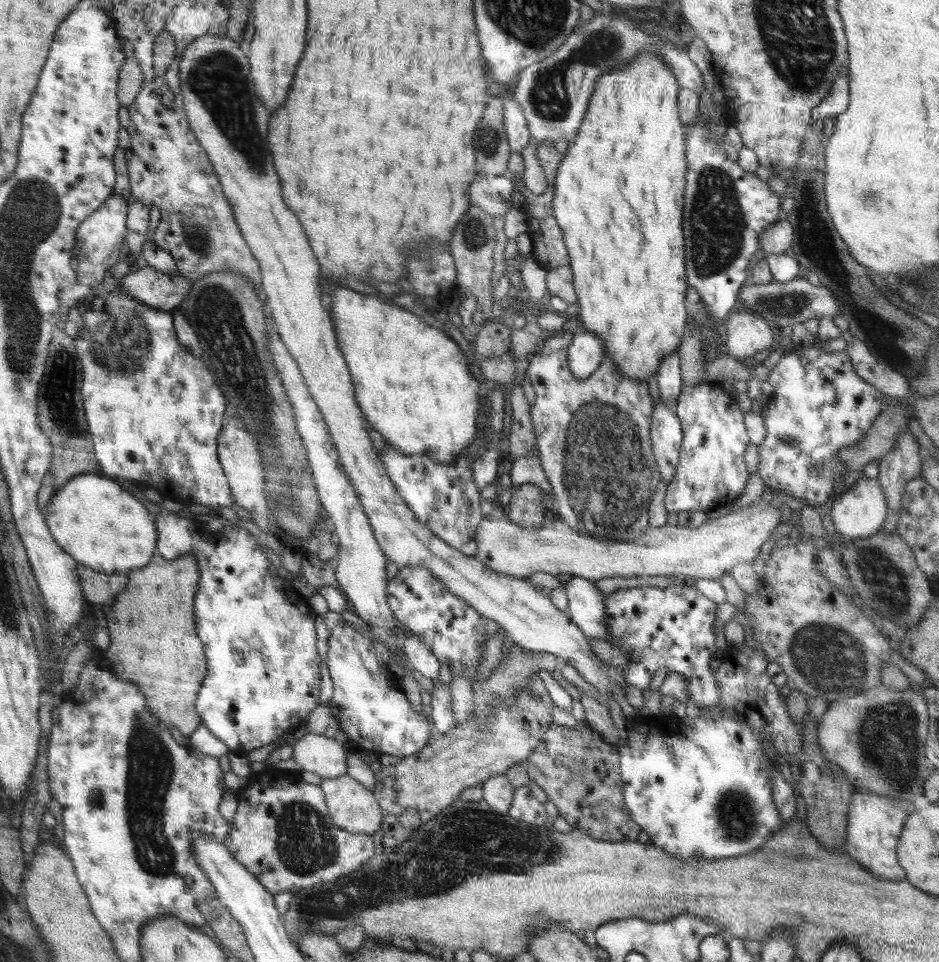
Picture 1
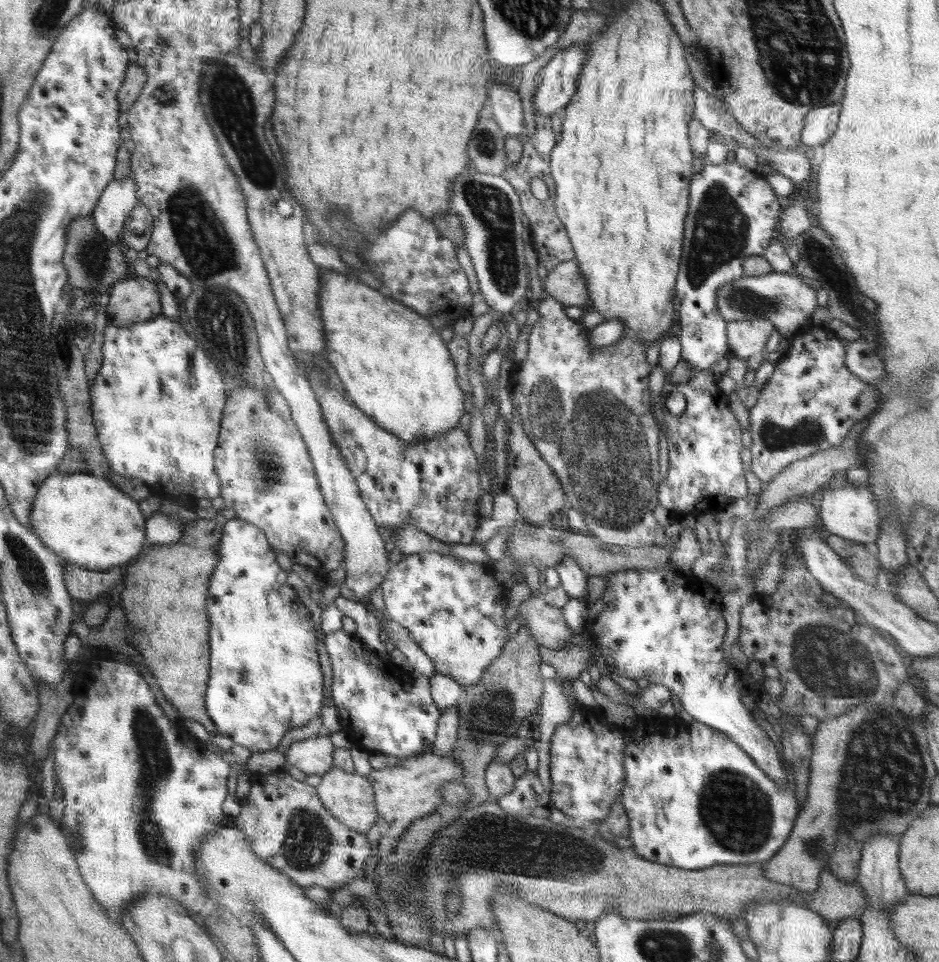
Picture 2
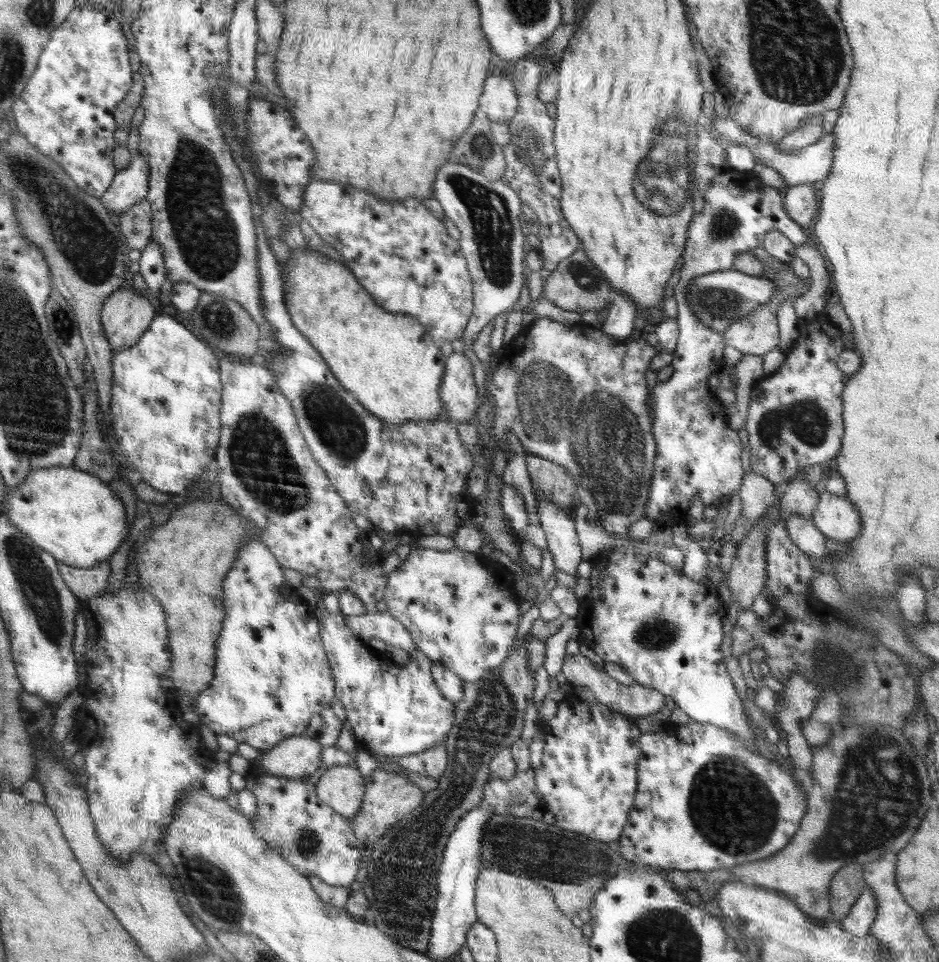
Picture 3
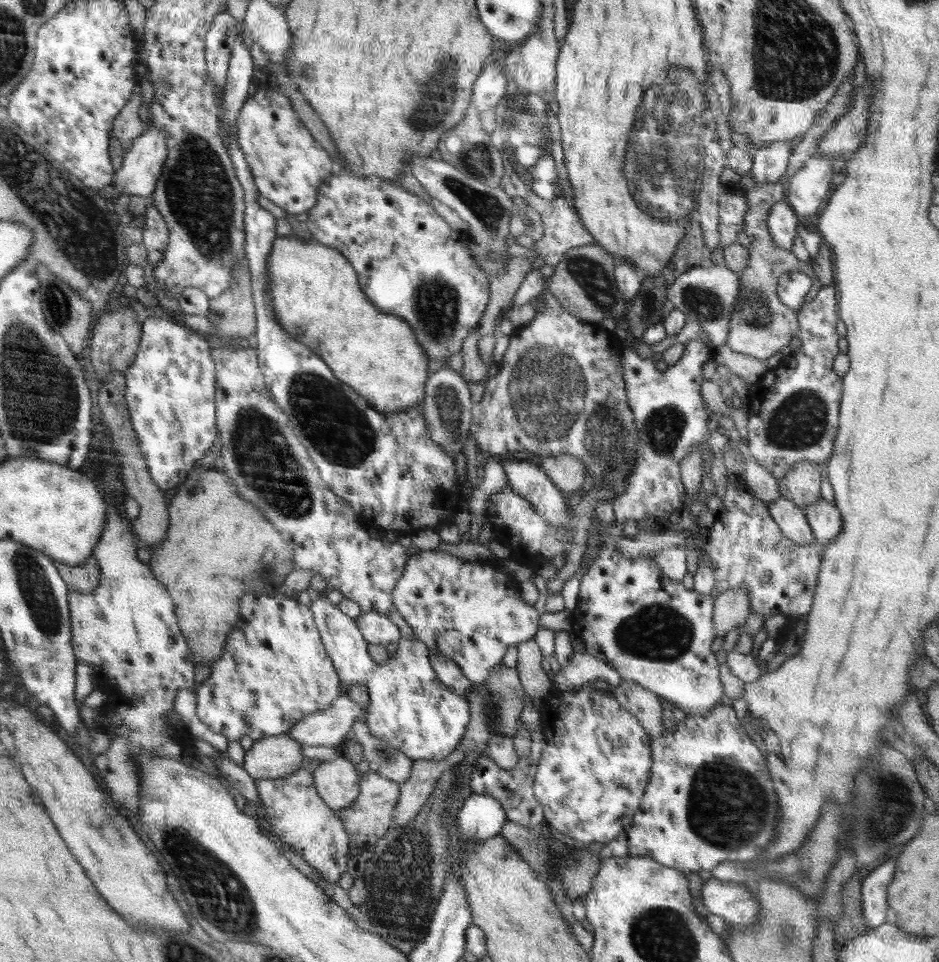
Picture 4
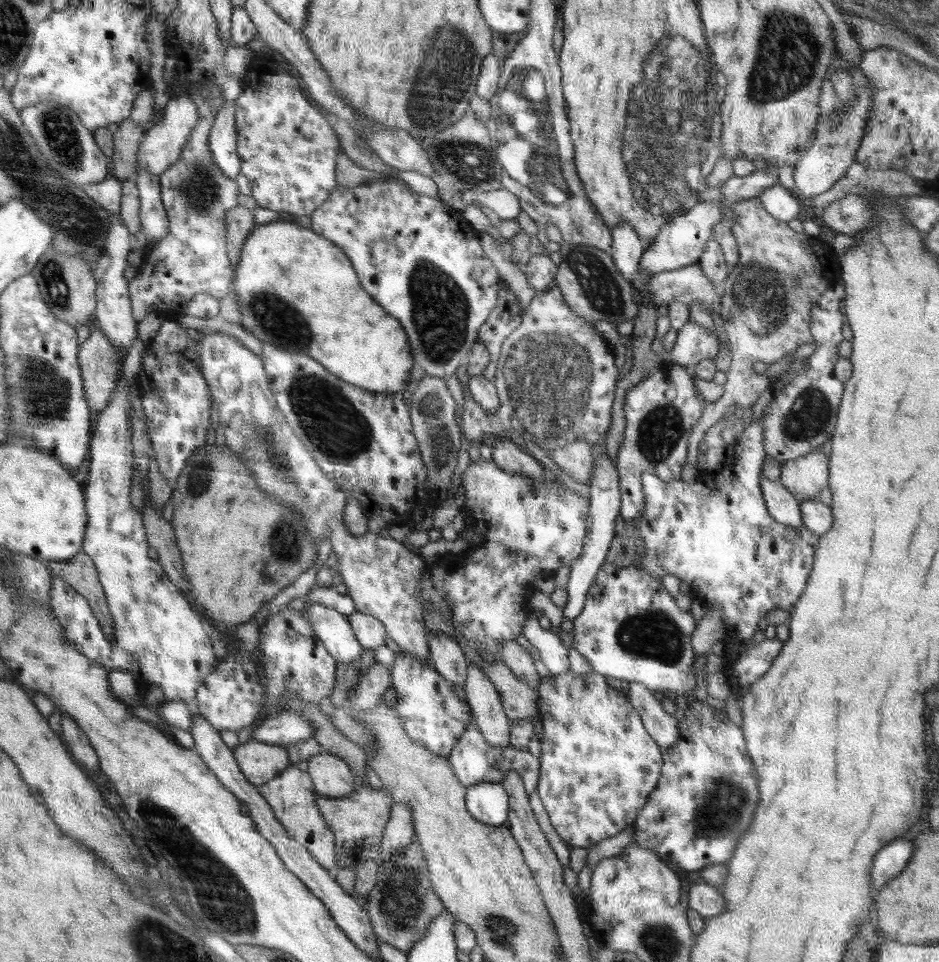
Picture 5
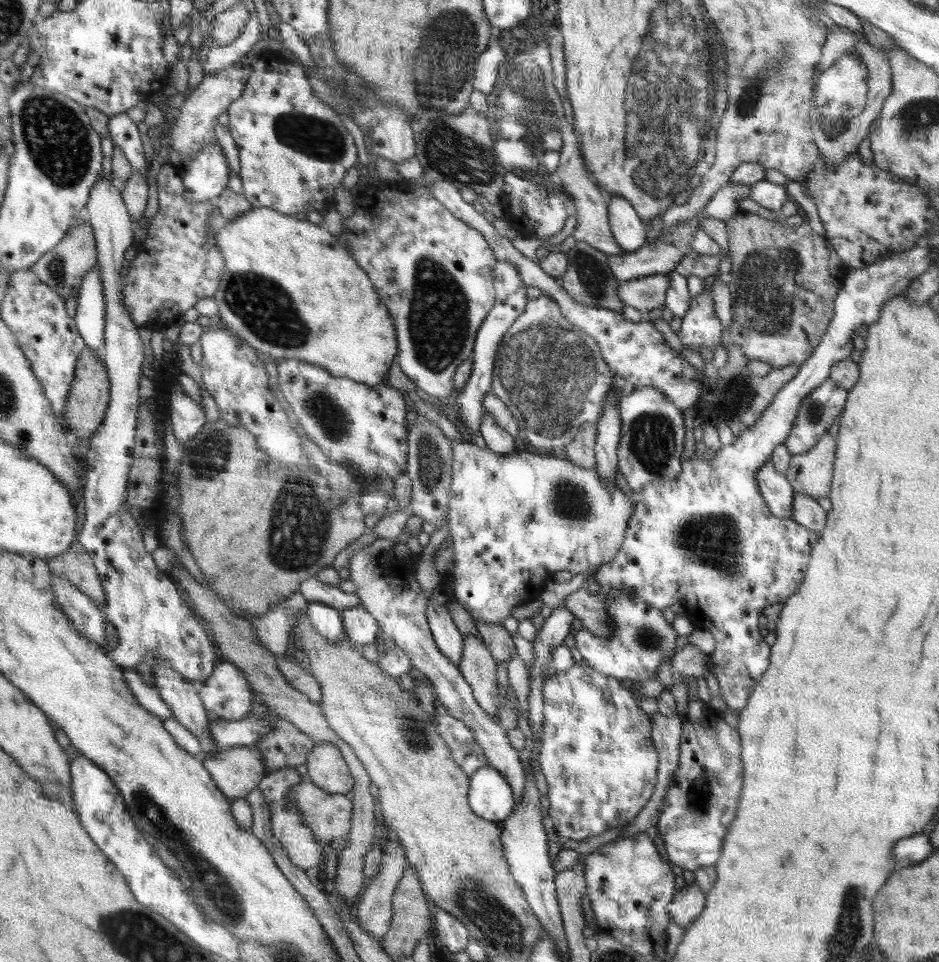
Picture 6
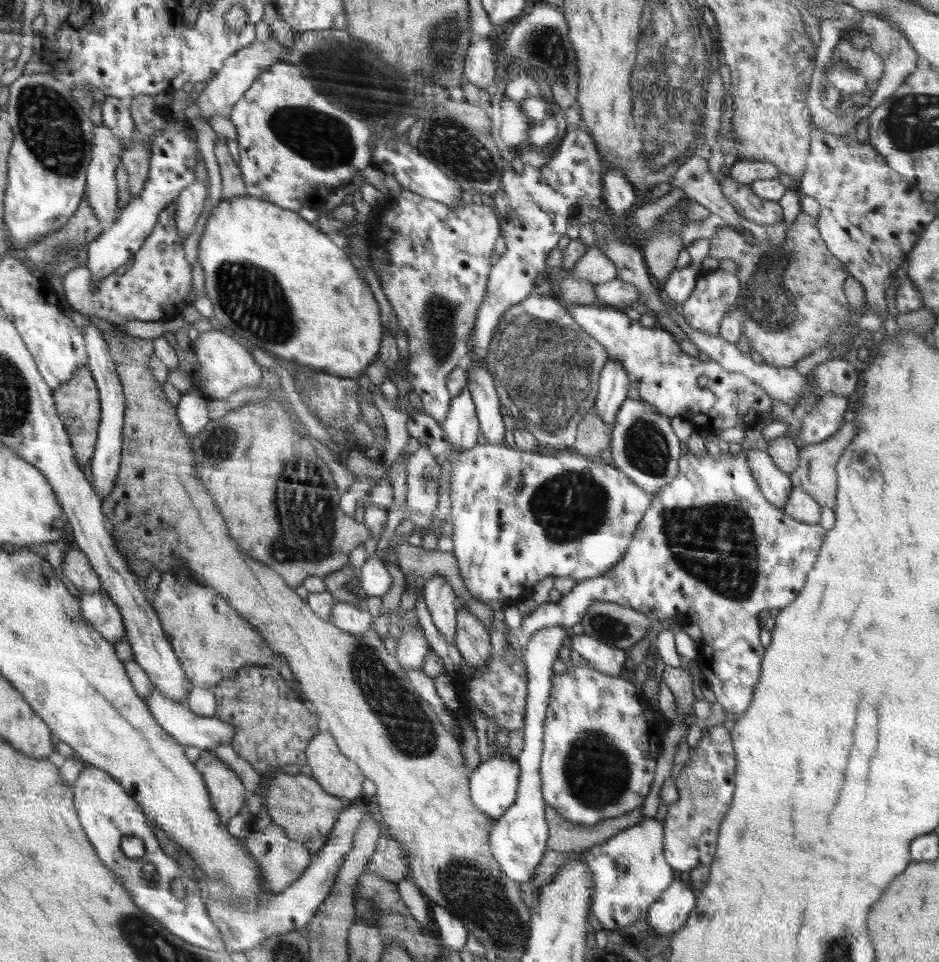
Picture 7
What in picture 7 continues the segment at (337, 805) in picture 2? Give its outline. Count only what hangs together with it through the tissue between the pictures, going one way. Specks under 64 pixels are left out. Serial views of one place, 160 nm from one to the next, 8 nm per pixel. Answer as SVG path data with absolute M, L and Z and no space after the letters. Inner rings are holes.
M326 729L311 740L306 755L308 757L306 764L312 769L311 777L322 785L324 792L343 798L347 803L362 798L362 784L366 779L362 770L339 748L335 737Z

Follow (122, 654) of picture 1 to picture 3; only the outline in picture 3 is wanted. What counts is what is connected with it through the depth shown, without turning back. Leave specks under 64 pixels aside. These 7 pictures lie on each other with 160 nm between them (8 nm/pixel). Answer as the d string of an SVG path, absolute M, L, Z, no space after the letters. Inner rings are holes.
M220 498L214 504L211 502L196 502L192 508L182 508L178 512L172 510L165 525L159 525L134 557L138 570L138 585L148 591L163 605L167 616L168 640L171 645L171 667L169 678L173 682L173 690L193 699L193 706L213 679L216 664L216 643L223 630L223 620L226 618L226 605L223 603L223 580L226 578L240 552L242 542L251 534L260 535L259 528L244 516L238 516L230 506Z

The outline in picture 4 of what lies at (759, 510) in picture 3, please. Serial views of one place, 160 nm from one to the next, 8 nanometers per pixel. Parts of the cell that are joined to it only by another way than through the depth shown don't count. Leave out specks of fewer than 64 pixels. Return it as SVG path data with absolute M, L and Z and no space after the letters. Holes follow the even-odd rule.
M747 456L746 473L742 475L749 491L766 506L781 496L777 478L765 469L755 458Z

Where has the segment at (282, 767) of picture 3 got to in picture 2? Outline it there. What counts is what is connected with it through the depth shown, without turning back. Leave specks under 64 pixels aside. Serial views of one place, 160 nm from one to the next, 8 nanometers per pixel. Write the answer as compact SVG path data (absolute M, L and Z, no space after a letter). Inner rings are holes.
M318 734L316 737L296 741L283 752L286 758L283 769L295 766L307 776L322 777L334 768L334 749L328 735Z

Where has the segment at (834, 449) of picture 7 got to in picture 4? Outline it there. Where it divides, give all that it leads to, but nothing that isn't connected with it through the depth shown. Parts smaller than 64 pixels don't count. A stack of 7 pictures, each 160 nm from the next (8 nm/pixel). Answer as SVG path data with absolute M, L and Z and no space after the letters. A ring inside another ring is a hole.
M810 461L797 462L777 481L781 496L799 507L807 507L821 499L824 466Z

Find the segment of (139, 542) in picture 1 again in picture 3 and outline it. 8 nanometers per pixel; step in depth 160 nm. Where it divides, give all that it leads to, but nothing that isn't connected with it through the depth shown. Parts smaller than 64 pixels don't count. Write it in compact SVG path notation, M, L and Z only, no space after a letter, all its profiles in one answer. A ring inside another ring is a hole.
M74 467L39 468L19 487L8 488L5 512L12 524L52 553L56 561L76 568L90 568L109 560L126 540L126 509L113 490L99 477Z

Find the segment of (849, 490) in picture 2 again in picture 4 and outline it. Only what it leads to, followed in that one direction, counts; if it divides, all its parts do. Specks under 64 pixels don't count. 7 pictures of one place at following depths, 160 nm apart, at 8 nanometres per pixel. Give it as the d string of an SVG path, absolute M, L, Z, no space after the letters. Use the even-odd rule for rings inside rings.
M821 498L804 509L815 540L823 546L842 532L842 515L835 503Z

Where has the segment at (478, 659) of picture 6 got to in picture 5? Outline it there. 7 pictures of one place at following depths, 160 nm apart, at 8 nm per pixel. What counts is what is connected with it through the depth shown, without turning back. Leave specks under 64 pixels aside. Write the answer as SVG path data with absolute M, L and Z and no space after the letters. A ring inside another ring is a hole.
M475 663L467 665L467 677L463 688L467 693L467 703L474 714L474 723L482 736L497 749L510 747L510 721L496 687L486 672Z

